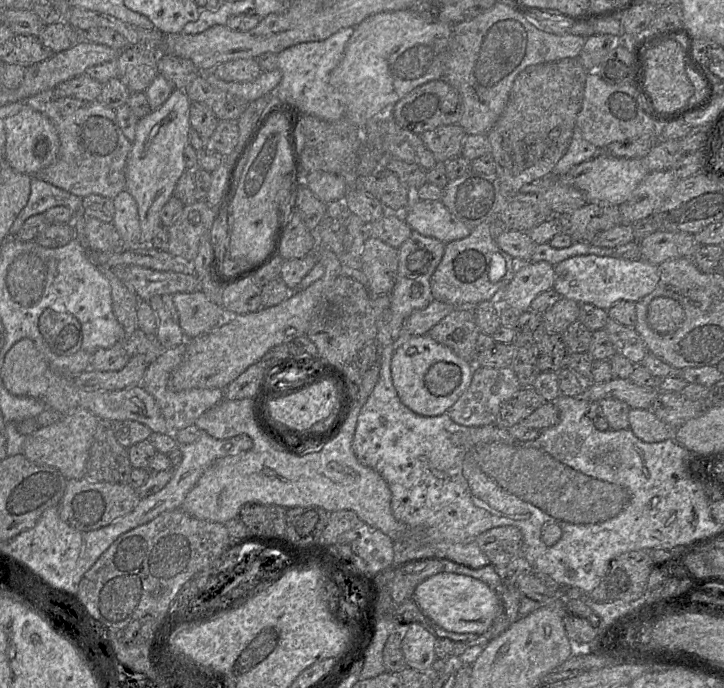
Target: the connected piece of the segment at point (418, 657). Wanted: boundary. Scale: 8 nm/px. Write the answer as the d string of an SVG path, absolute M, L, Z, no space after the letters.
M419 623L405 626L402 651L407 667L421 672L430 672L436 661L434 646L436 637Z

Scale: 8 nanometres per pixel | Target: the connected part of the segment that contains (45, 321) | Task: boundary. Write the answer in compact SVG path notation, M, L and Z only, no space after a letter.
M46 309L39 317L38 327L53 353L73 355L81 349L81 325L70 313Z

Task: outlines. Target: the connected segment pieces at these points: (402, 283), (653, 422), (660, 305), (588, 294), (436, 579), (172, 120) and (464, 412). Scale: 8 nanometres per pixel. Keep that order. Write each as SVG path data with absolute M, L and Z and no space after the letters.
M412 231L411 235L398 248L398 269L396 282L389 293L391 320L388 324L390 335L396 346L407 337L404 323L414 312L427 307L432 301L431 277L442 259L445 244L441 241Z
M630 409L629 429L641 441L657 443L672 438L673 431L651 409Z
M656 297L648 305L647 322L659 334L671 334L684 320L681 304L669 297Z
M579 255L554 265L552 289L561 298L608 310L620 301L638 302L656 288L658 281L658 266L640 258L628 260L617 256Z
M440 573L431 576L416 587L413 598L426 617L449 632L482 635L502 613L498 593L486 583L466 575Z
M174 89L162 106L137 123L126 167L126 191L137 203L143 244L150 245L162 226L161 210L173 196L177 181L186 171L184 149L189 144L188 134L192 128L189 122L190 104L184 90Z
M474 366L471 382L447 414L463 426L485 426L494 424L502 405L513 397L521 385L511 367L488 368Z

